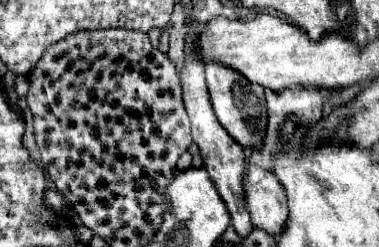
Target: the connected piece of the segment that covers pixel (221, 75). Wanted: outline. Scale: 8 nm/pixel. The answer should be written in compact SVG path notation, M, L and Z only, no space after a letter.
M214 62L206 66L206 84L208 84L212 108L222 128L240 146L252 146L252 148L260 146L268 128L268 108L266 108L264 88L248 84L248 80L244 80L244 76L240 76L238 72L232 72L230 68L222 64L214 64Z

